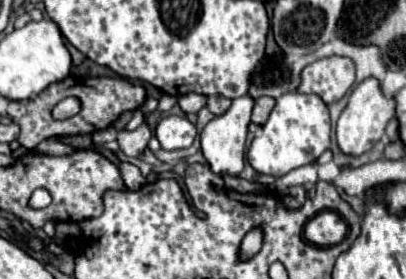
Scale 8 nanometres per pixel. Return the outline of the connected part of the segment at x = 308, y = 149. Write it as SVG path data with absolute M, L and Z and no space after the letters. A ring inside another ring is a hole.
M288 92L276 100L276 106L262 126L260 134L248 148L248 162L258 174L284 176L294 168L312 164L324 150L330 148L330 116L328 106L316 94Z

